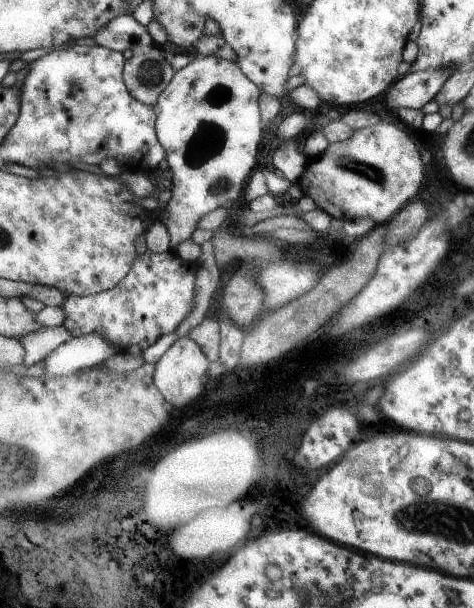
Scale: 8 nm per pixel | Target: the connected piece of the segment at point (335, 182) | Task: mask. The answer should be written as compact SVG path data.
M381 121L353 130L348 139L328 143L322 153L308 160L304 167L304 173L298 175L296 185L302 196L306 195L311 198L316 207L330 218L342 221L352 220L356 217L369 218L375 226L386 224L399 213L402 207L406 207L410 197L414 197L418 193L422 179L424 179L424 171L422 171L420 155L418 155L414 143L410 141L410 137L402 129Z

